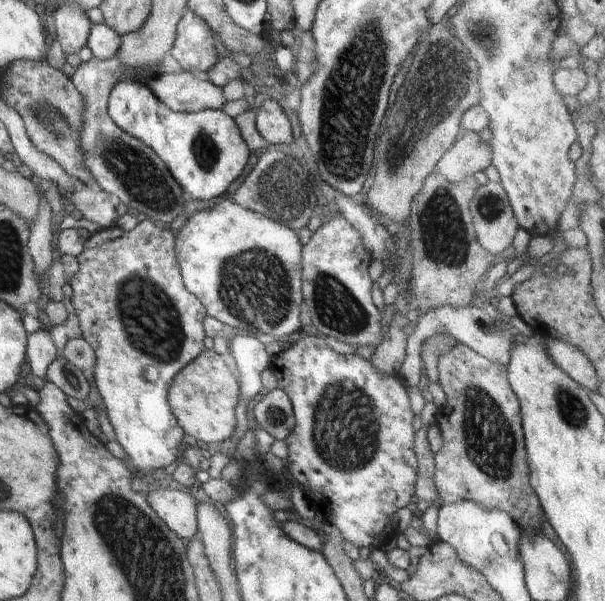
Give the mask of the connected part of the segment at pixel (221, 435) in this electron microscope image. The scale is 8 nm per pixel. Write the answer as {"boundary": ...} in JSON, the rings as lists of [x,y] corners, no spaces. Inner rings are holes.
{"boundary":[[[203,350],[174,377],[168,389],[168,404],[182,430],[208,445],[220,445],[232,437],[236,428],[235,407],[240,383],[214,350]]]}

